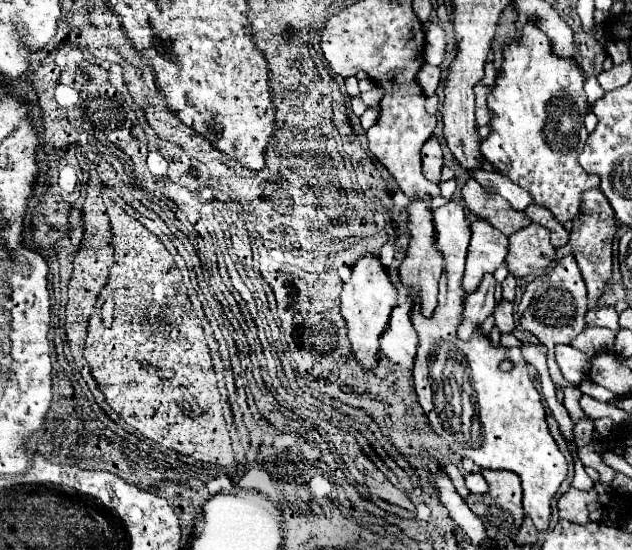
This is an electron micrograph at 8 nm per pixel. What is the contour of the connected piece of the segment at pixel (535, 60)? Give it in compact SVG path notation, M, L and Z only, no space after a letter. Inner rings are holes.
M533 23L525 25L523 41L505 45L503 71L497 77L497 87L491 91L487 105L491 109L491 135L481 143L481 153L501 175L509 177L515 185L525 189L535 205L547 207L559 223L571 221L581 205L581 197L587 189L599 187L599 177L587 173L579 165L579 153L587 141L587 129L583 125L587 95L583 91L585 77L579 71L579 63L553 55L549 39Z

